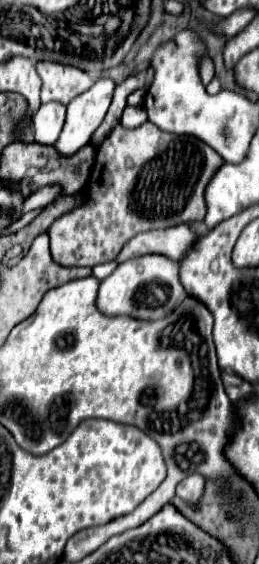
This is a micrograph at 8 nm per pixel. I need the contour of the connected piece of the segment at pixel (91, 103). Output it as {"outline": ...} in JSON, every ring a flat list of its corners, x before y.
{"outline":[[98,79,94,87,90,87,86,93,78,95,68,103,66,123,54,145,62,157,70,157,90,143,92,133,98,129,110,107,112,93,114,81]]}

